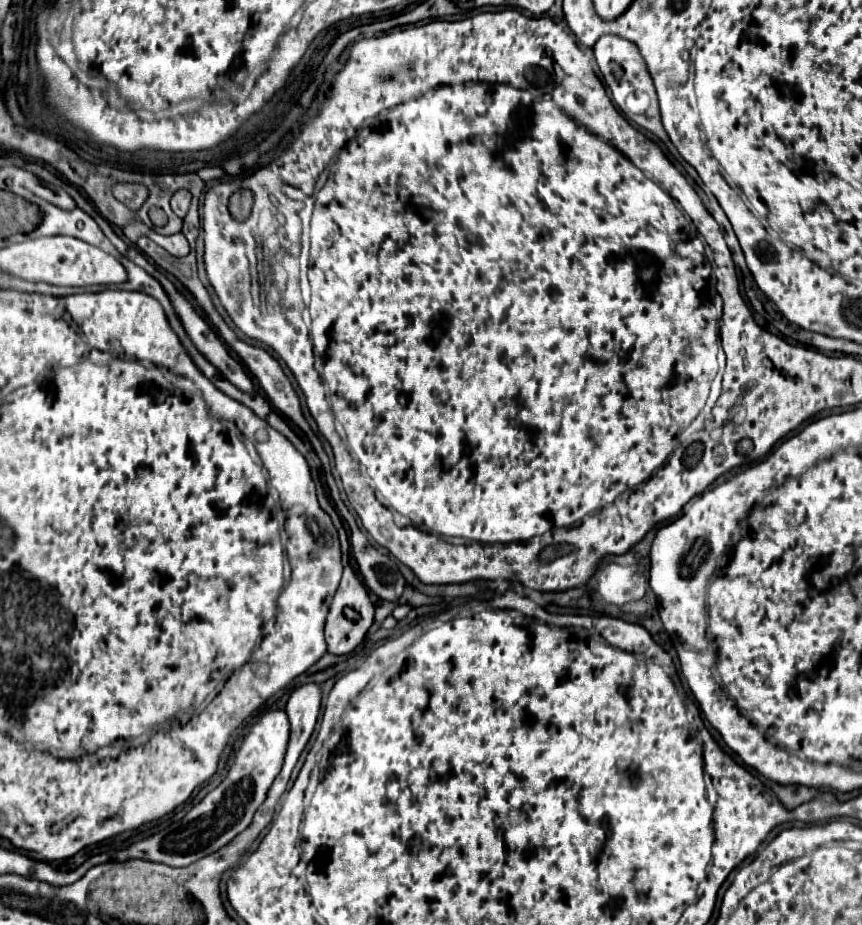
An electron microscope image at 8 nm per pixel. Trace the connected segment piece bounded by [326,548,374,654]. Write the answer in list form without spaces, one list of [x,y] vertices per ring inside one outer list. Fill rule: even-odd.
[[[344,548],[344,556],[342,556],[342,566],[344,566],[342,582],[334,594],[334,600],[332,600],[328,618],[326,618],[326,644],[328,644],[328,652],[332,652],[332,654],[352,652],[364,640],[368,628],[374,622],[374,606],[368,598],[368,590],[364,588],[364,584],[356,578],[354,570],[350,568],[346,548]]]

